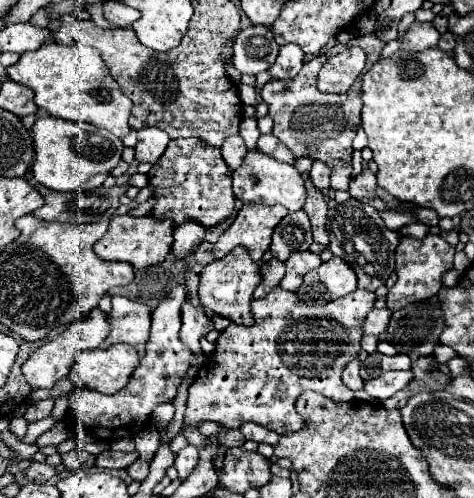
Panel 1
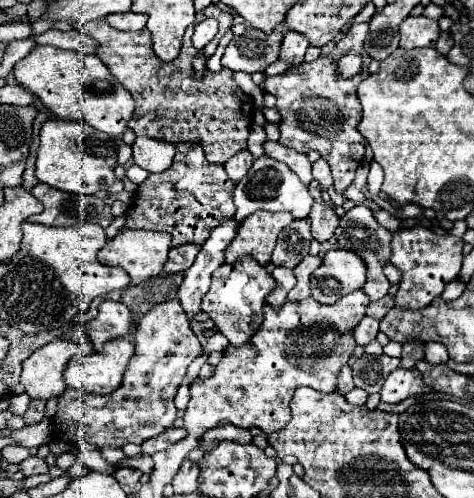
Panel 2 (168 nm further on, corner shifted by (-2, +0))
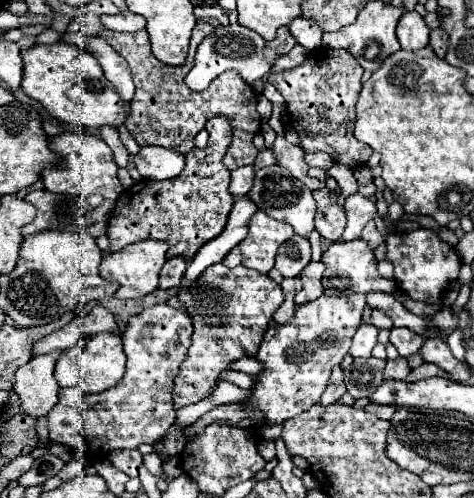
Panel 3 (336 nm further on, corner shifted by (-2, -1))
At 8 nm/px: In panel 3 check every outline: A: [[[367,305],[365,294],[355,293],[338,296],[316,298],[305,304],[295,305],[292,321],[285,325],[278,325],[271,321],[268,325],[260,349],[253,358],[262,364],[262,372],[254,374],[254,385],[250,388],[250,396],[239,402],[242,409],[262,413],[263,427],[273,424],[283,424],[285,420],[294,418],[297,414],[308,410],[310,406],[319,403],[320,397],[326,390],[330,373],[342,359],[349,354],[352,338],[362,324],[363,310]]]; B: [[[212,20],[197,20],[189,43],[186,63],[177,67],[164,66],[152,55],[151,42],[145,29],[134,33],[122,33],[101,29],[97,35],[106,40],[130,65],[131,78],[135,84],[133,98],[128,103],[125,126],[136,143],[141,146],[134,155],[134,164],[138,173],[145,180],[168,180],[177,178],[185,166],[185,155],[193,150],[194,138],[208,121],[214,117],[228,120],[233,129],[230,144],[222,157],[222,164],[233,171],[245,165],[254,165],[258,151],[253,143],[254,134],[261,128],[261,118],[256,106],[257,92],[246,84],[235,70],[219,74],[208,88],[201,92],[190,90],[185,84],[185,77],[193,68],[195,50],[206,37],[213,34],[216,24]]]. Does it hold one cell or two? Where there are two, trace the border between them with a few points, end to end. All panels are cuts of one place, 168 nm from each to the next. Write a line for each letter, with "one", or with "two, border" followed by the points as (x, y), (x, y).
A: one
B: two, border (141, 147), (149, 144), (161, 145), (185, 154)

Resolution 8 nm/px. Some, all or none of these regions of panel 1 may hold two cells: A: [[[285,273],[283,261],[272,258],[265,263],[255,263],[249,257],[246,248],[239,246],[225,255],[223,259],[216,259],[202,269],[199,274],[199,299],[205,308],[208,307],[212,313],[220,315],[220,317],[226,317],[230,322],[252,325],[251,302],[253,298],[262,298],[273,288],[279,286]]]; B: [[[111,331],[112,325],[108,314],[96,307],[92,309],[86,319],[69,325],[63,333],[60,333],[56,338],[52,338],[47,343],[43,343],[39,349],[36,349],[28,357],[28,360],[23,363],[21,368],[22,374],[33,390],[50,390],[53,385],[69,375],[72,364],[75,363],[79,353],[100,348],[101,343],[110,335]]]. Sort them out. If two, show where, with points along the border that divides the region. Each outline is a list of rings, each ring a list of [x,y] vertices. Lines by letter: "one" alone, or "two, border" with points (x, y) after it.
A: two, border (259, 263), (261, 278), (252, 292), (253, 297)
B: one

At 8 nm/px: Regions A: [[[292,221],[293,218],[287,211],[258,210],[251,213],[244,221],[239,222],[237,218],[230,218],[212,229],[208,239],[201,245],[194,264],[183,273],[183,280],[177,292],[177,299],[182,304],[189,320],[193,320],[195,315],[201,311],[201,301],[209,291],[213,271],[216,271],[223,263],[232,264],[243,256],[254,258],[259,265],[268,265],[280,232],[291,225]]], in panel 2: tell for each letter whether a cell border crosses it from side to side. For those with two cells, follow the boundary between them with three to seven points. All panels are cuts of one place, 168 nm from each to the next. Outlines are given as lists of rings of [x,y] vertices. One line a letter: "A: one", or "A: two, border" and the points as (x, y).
A: two, border (241, 222), (224, 251), (225, 262)

